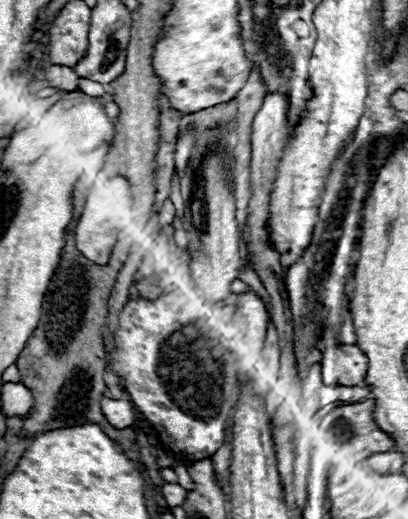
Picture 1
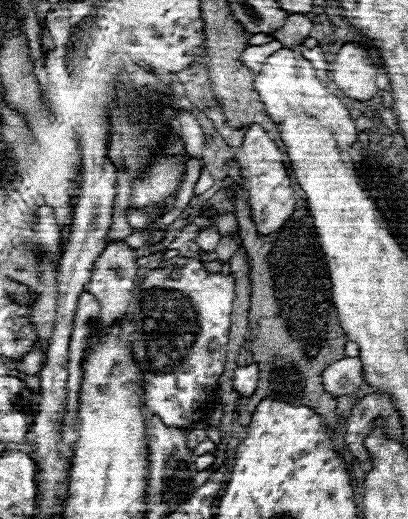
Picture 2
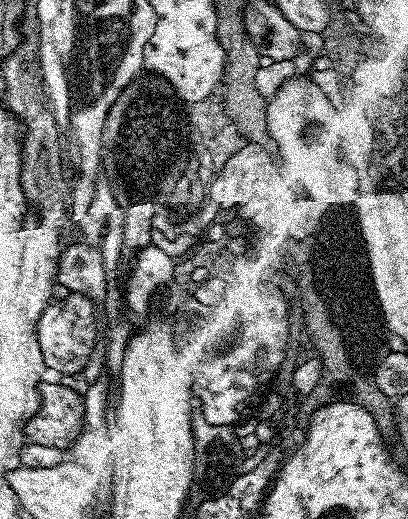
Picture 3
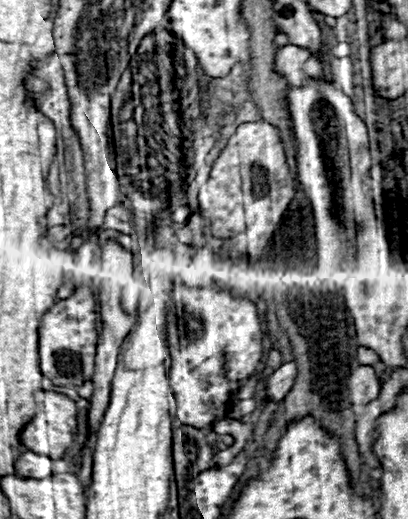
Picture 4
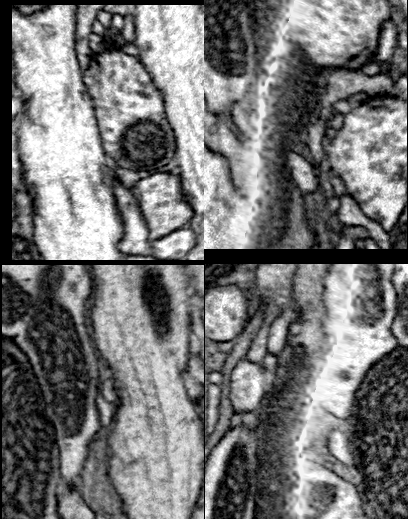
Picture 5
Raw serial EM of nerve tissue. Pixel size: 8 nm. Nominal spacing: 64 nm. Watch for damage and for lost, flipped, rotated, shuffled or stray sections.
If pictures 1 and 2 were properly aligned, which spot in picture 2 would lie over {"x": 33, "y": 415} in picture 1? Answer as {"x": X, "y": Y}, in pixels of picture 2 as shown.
{"x": 323, "y": 387}

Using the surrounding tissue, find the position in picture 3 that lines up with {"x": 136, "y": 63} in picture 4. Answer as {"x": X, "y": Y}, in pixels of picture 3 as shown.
{"x": 122, "y": 90}

